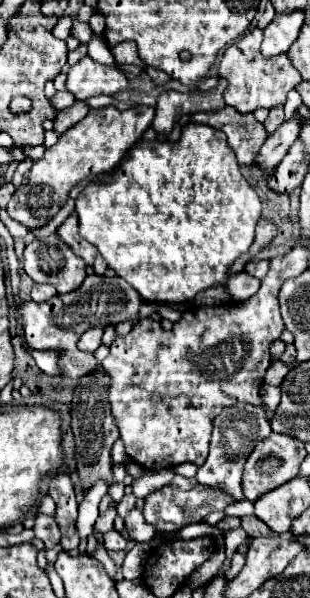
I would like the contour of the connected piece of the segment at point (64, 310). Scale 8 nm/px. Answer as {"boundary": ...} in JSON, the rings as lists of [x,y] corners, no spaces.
{"boundary":[[[88,276],[82,286],[70,294],[56,294],[48,302],[22,302],[20,308],[20,320],[22,320],[22,330],[24,330],[24,340],[30,348],[34,350],[60,350],[60,368],[64,376],[70,378],[82,378],[86,374],[92,374],[100,368],[98,360],[88,360],[86,352],[80,352],[76,348],[76,342],[80,336],[102,324],[118,324],[122,320],[138,320],[138,308],[142,300],[138,292],[120,276],[106,278],[106,276]]]}

